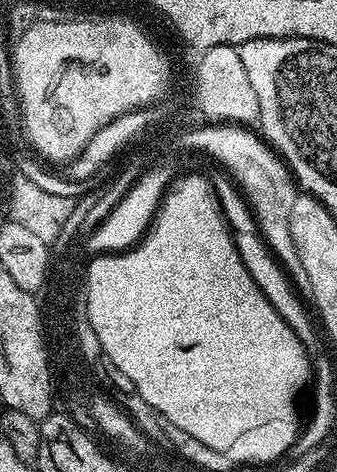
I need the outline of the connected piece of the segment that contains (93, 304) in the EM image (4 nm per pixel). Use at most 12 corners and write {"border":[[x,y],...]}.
{"border":[[184,174],[87,314],[210,448],[289,412],[310,355]]}

